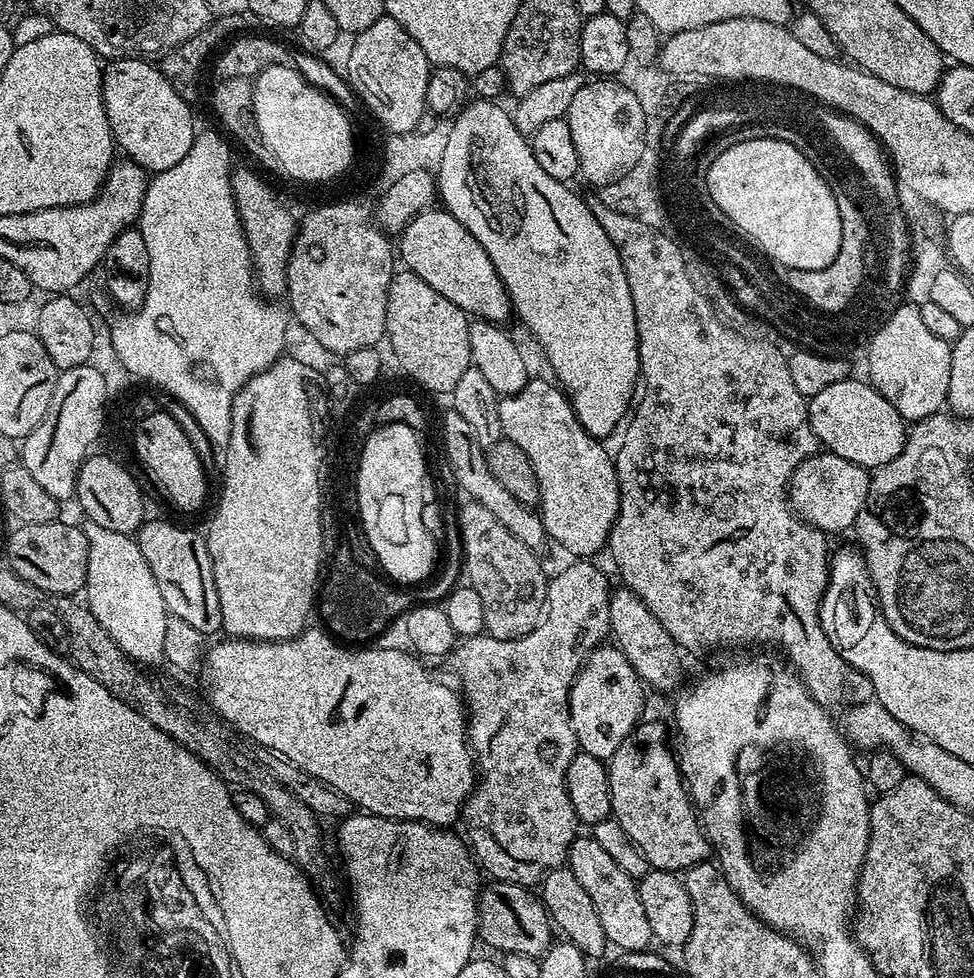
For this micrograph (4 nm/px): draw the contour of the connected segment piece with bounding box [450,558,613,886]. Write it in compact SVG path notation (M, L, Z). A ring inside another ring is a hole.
M576 558L561 570L557 576L553 575L548 581L548 602L546 605L546 615L541 619L540 625L530 634L522 638L513 640L503 640L494 638L487 634L470 636L461 639L452 651L450 663L456 671L456 676L460 679L458 683L459 691L462 693L463 703L466 705L468 743L472 749L472 755L476 761L476 771L478 779L471 796L464 802L464 811L462 813L462 824L472 831L472 840L470 839L470 848L478 861L479 867L485 873L492 875L491 879L496 882L506 884L522 884L525 886L539 885L546 873L555 868L561 867L568 859L568 851L578 835L578 821L574 814L574 806L570 802L570 794L566 790L566 770L570 770L570 762L576 757L578 751L576 746L576 735L574 726L570 722L568 713L568 695L572 689L573 682L576 681L576 675L580 673L580 665L584 663L586 657L591 652L605 643L604 639L609 639L612 631L610 624L610 598L613 589L608 588L608 576L599 568L592 564L591 559Z

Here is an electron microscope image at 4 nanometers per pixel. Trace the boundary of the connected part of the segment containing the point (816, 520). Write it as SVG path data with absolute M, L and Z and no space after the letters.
M820 450L794 470L792 479L788 481L788 498L792 502L793 512L821 532L833 534L844 532L847 528L849 531L866 502L869 479L869 469L846 462L846 458L838 458L838 454L833 452Z

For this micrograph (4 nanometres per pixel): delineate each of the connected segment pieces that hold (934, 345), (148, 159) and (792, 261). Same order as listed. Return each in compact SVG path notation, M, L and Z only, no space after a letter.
M901 303L888 319L872 333L867 345L867 379L872 387L898 410L906 422L932 416L947 405L950 390L950 354L952 345L947 340L930 334L922 322L922 314L914 303Z
M147 59L114 60L103 65L102 102L112 127L112 138L125 157L155 174L170 170L190 150L198 128L192 125L192 107L170 86L159 67Z
M768 137L738 142L729 149L720 148L713 155L709 177L716 178L720 168L728 168L728 177L721 184L709 183L709 194L722 210L727 223L745 232L760 247L757 249L763 255L782 262L784 268L794 270L822 270L834 262L838 256L838 246L842 245L842 220L839 218L838 204L834 202L834 194L828 183L793 144Z

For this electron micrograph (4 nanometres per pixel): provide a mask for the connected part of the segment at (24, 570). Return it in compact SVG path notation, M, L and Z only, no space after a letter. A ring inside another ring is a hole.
M59 520L16 526L6 544L9 567L17 576L30 582L41 593L66 598L85 589L88 580L88 539L81 527L66 526Z

